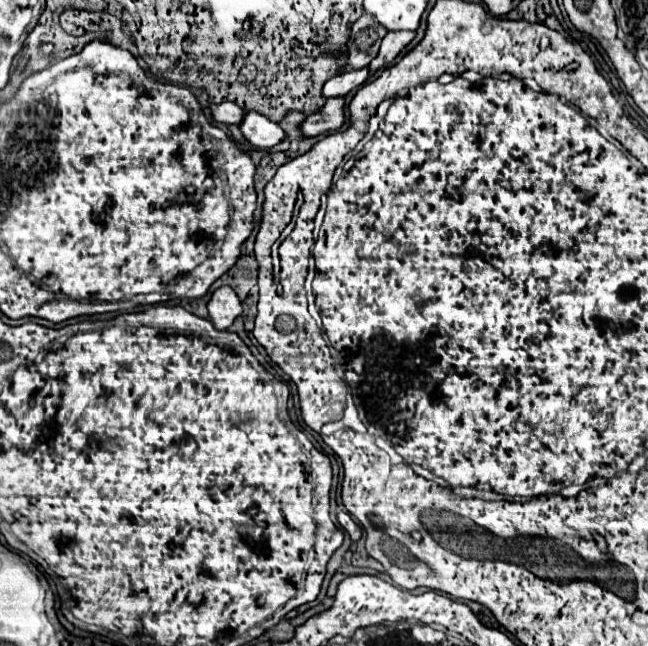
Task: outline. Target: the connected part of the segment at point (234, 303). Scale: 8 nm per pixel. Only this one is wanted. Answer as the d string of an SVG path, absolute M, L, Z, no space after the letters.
M223 285L217 291L213 291L207 303L207 311L209 311L209 319L213 321L215 329L227 329L231 327L235 317L241 315L243 309L241 309L241 301L237 293L229 285Z

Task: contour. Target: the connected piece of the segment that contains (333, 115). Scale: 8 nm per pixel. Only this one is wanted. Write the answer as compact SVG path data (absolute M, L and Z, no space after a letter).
M327 99L327 103L305 117L303 123L299 123L299 131L303 137L317 137L327 131L335 131L343 125L343 99Z

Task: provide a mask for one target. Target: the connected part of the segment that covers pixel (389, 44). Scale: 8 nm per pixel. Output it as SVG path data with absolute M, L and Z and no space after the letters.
M395 31L395 33L387 33L381 41L381 47L379 47L379 53L375 57L375 61L369 63L369 73L377 73L379 69L387 67L397 55L399 51L415 37L415 33L407 33L407 31Z

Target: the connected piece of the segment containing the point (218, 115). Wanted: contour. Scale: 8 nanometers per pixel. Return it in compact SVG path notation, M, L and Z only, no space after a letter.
M223 101L223 103L219 103L219 105L215 105L215 103L211 103L209 105L209 109L211 109L211 115L213 115L213 119L215 121L219 121L219 123L239 123L239 117L243 115L243 109L239 107L239 105L235 105L235 103L231 103L231 101Z

